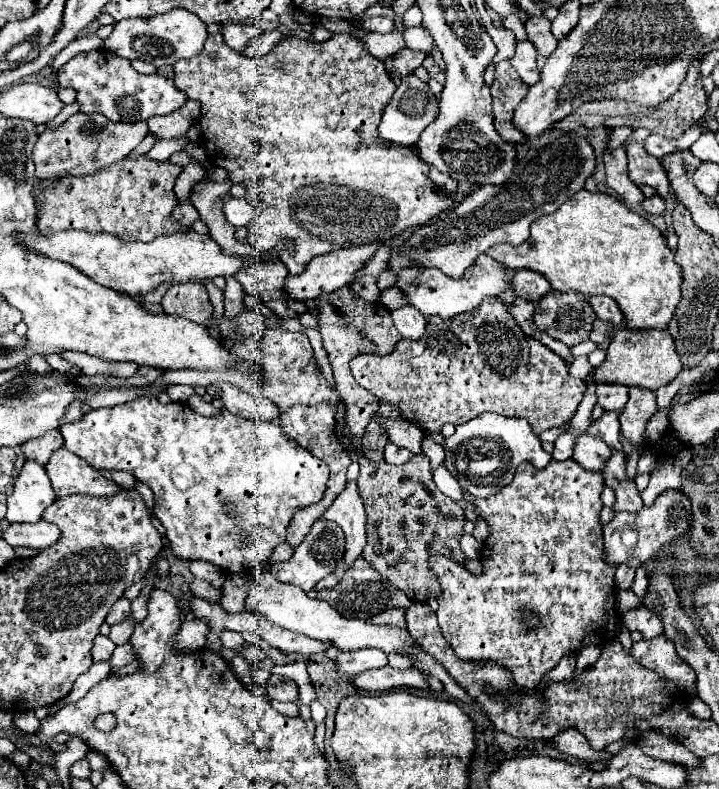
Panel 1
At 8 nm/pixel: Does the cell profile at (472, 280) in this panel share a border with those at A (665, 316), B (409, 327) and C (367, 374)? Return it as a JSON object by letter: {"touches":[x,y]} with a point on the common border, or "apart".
{"A":{"touches":[498,262]},"B":{"touches":[417,310]},"C":{"touches":[465,312]}}

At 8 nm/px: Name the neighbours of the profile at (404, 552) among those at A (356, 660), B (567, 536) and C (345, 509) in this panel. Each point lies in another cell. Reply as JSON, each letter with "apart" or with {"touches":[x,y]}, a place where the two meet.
{"A":"apart","B":{"touches":[437,575]},"C":{"touches":[365,516]}}

